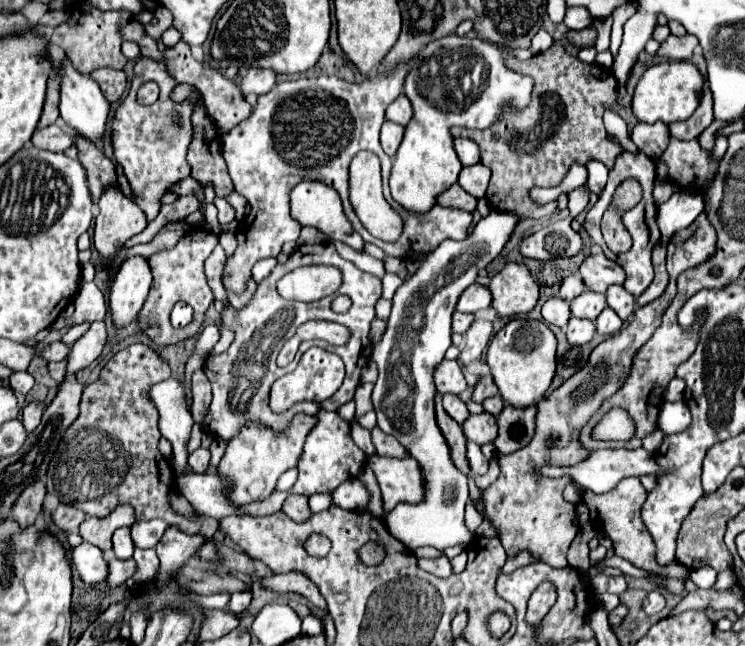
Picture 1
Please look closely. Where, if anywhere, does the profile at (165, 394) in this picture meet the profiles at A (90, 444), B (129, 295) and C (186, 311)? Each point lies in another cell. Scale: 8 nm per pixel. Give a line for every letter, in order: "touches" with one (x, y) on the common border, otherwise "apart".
A: touches (155, 405)
B: apart
C: apart

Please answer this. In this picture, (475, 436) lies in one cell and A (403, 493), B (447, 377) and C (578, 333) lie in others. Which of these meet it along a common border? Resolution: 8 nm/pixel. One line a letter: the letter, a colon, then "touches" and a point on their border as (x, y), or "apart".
A: apart
B: apart
C: apart

